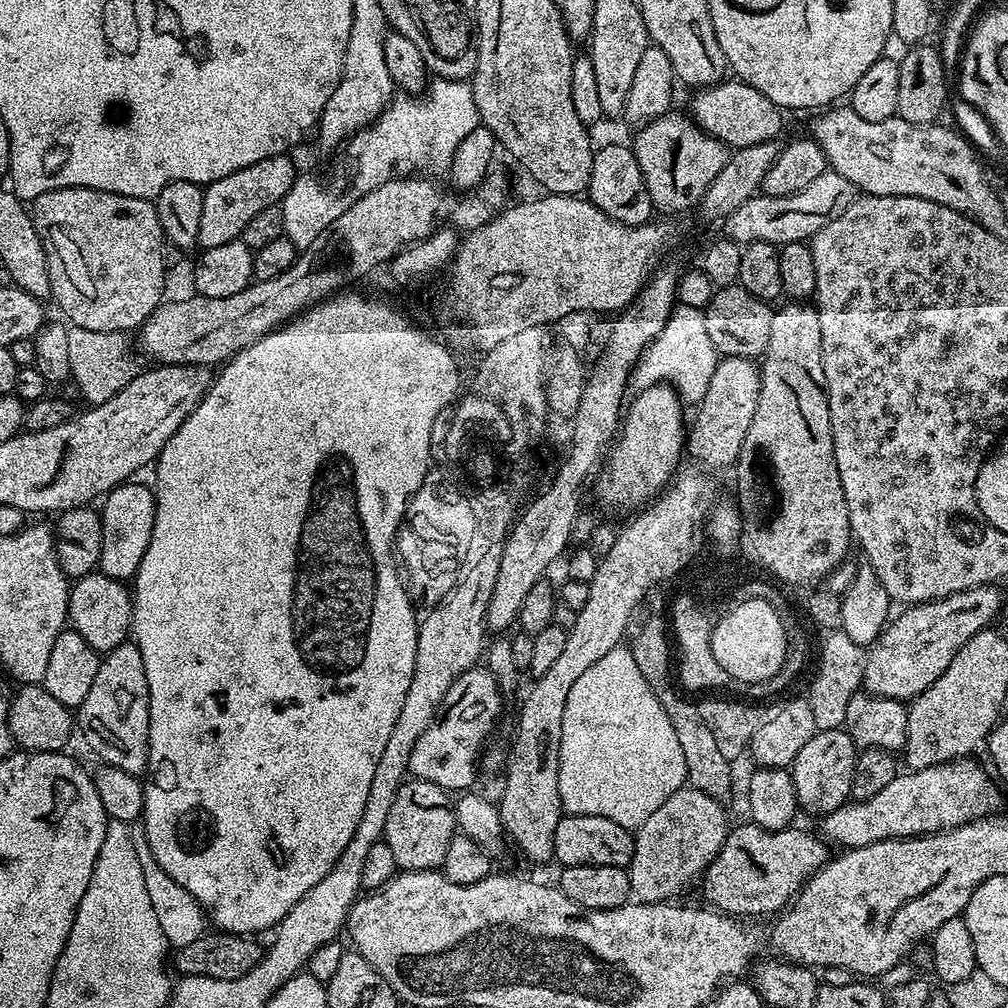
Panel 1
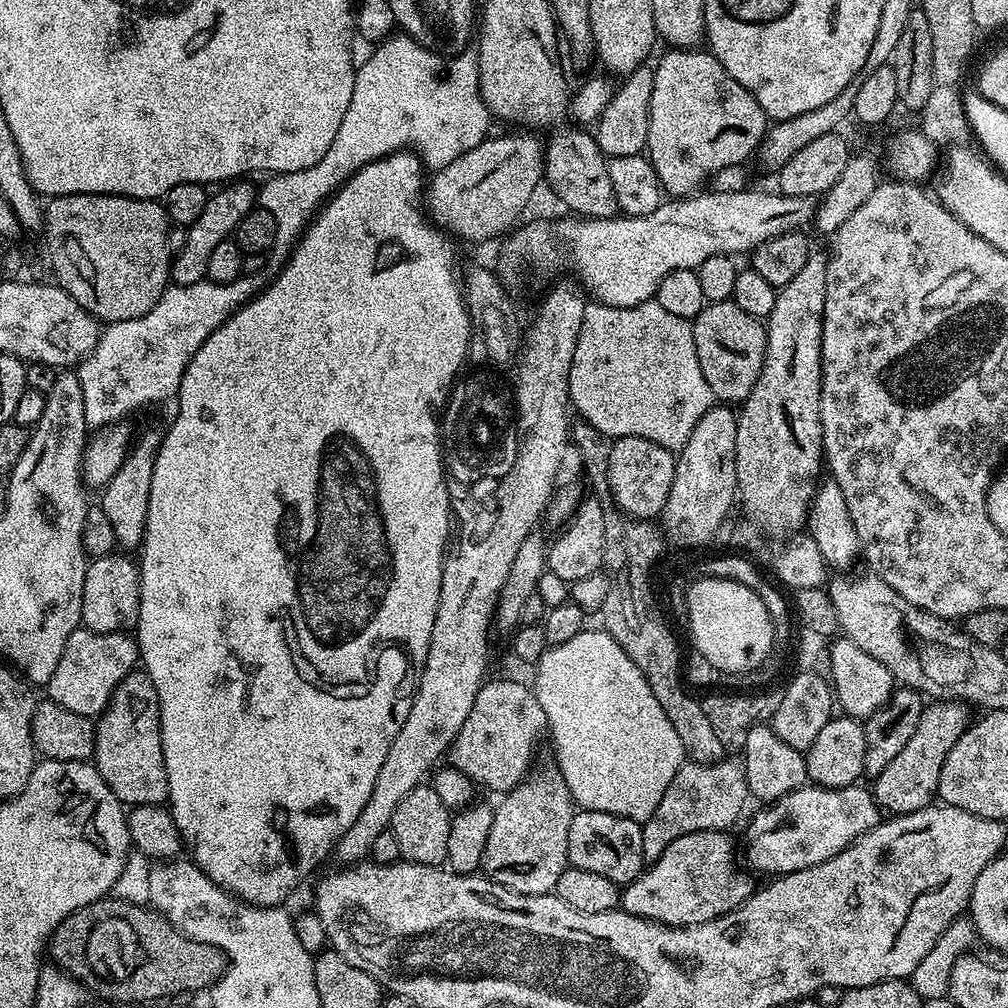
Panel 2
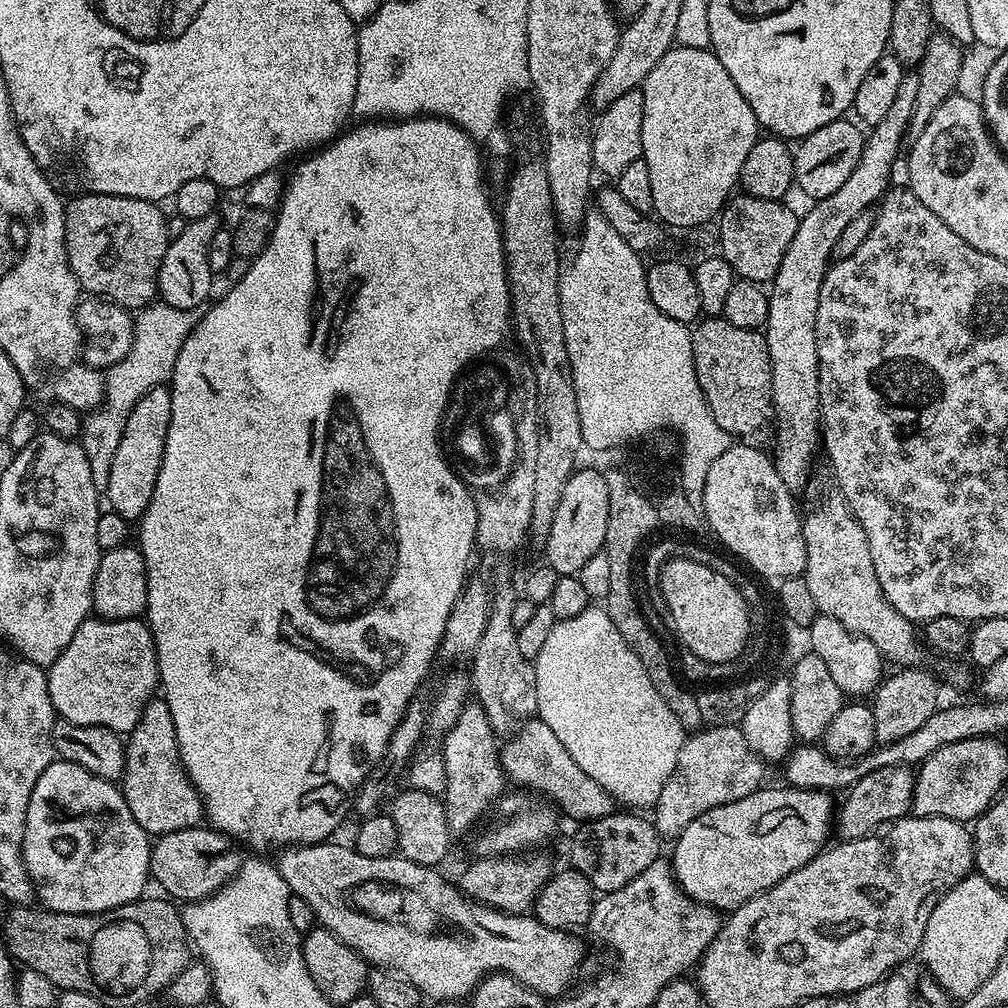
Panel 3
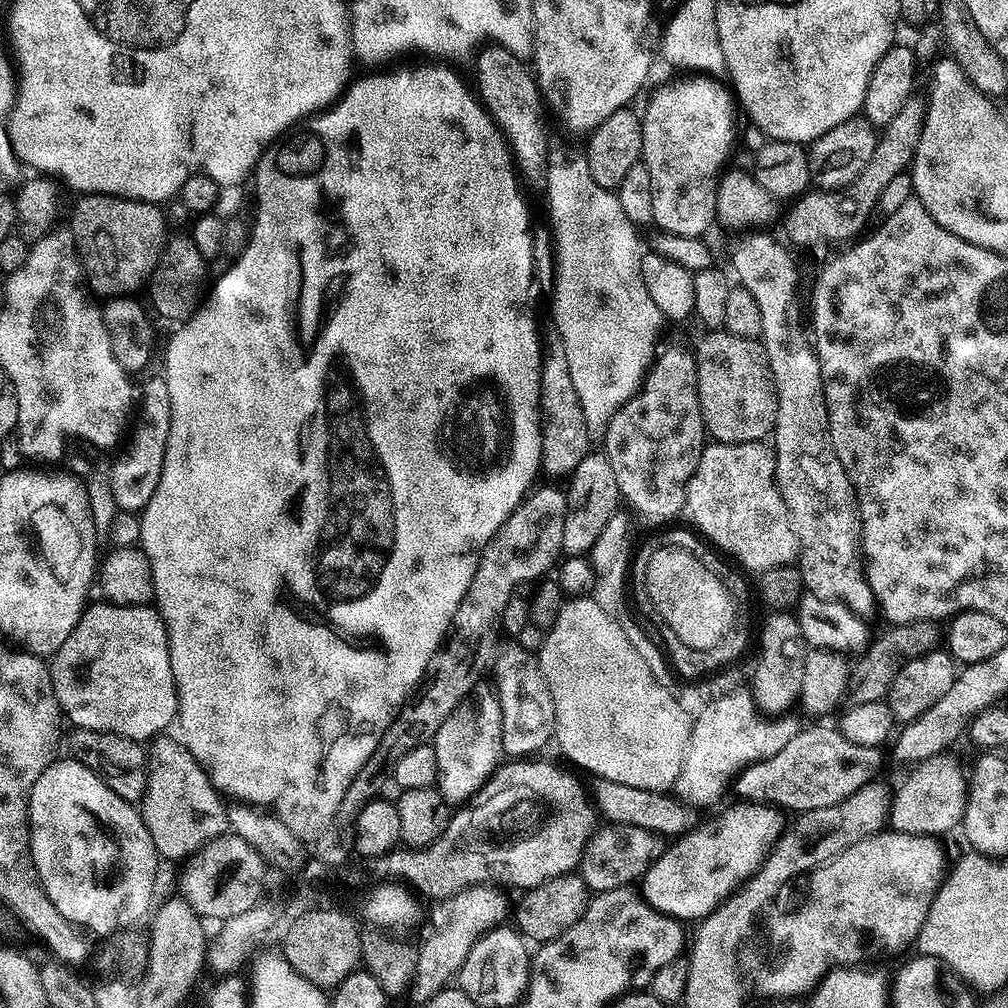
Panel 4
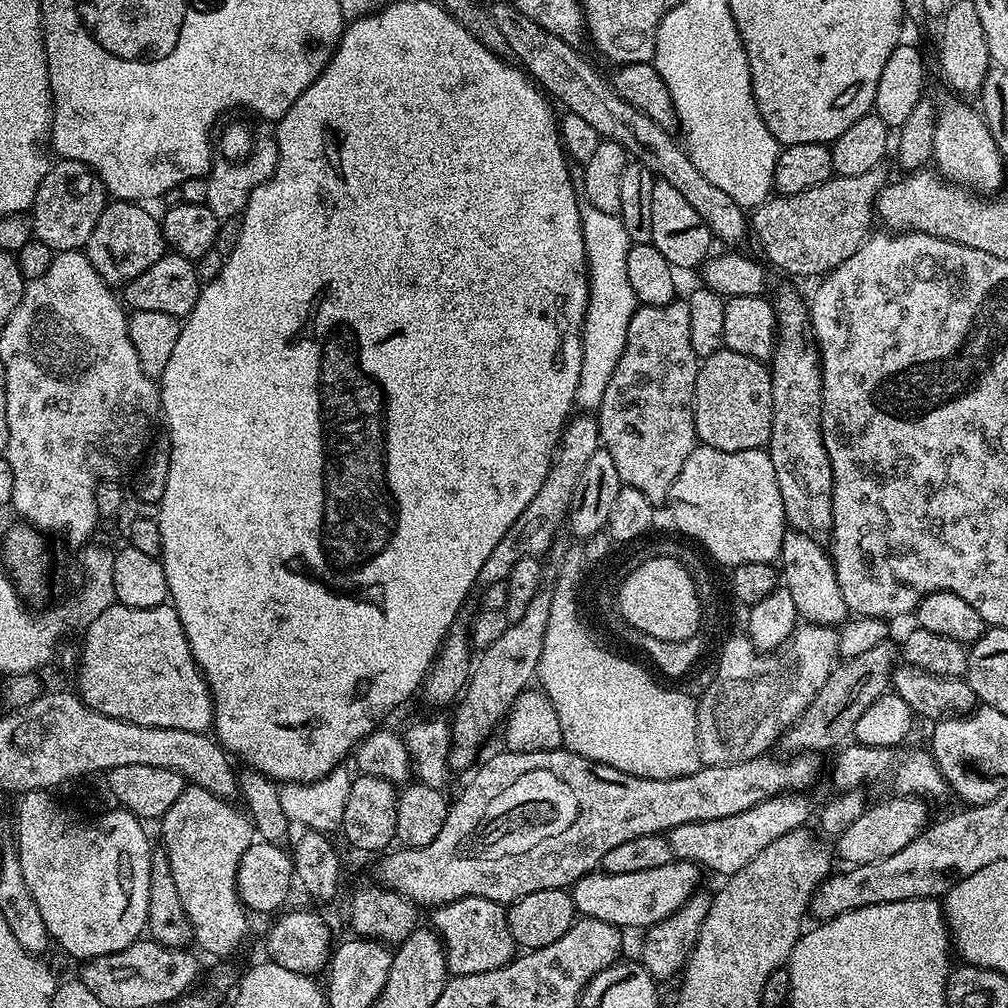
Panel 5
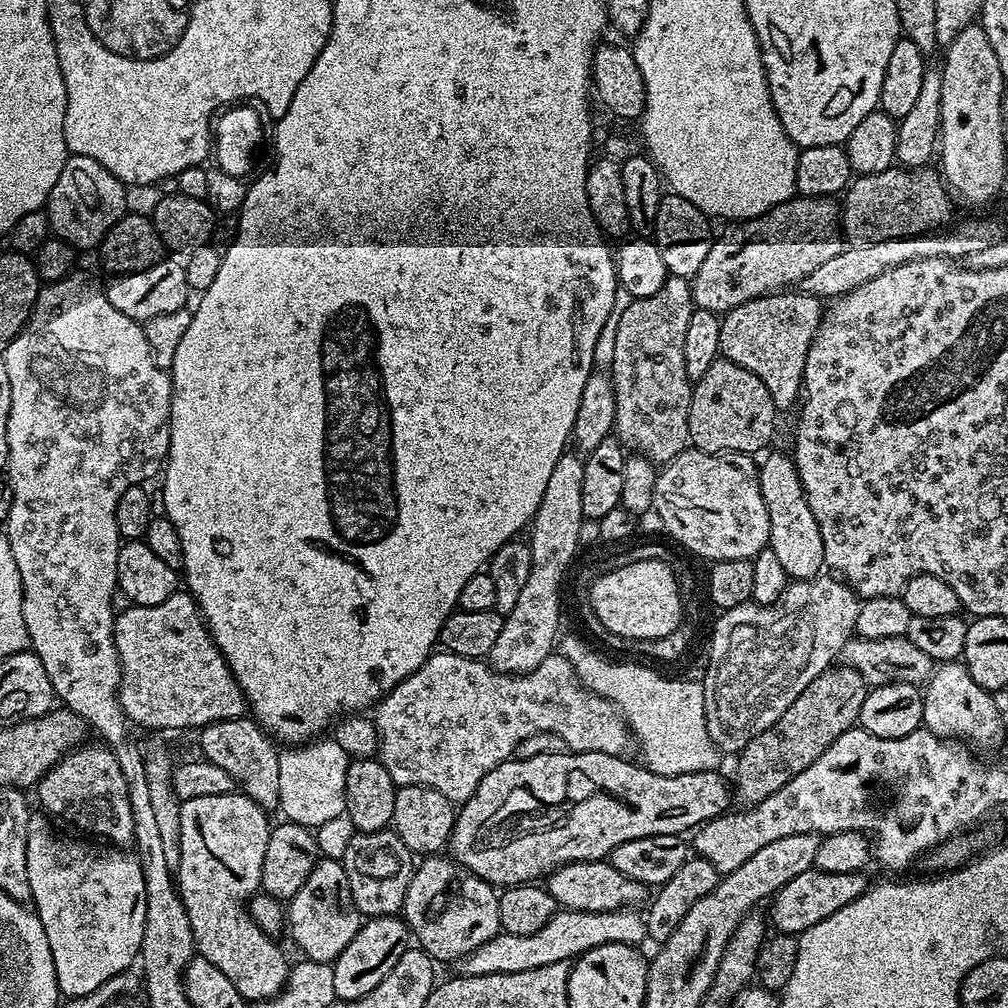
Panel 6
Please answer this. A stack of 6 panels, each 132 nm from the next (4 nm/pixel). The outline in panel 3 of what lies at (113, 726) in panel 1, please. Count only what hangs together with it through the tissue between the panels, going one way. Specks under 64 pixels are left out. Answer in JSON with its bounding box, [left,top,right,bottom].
[122,698,204,837]

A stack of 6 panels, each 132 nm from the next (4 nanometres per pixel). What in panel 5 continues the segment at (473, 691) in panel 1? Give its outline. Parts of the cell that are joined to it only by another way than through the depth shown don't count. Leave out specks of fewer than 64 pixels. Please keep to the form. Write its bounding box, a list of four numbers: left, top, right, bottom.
[666,792,812,877]

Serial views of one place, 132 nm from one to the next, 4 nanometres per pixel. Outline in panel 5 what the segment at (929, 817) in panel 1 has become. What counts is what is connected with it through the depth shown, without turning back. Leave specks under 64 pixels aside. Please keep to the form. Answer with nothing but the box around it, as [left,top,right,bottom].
[570,858,701,930]

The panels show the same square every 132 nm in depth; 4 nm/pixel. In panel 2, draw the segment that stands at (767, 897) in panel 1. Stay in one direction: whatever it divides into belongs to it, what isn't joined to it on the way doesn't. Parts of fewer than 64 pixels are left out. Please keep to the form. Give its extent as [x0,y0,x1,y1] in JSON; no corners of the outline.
[619,830,754,928]

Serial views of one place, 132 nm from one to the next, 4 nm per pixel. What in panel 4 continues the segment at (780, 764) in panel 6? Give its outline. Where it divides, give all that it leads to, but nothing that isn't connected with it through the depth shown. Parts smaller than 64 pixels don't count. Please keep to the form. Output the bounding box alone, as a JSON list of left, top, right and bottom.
[847,620,942,705]

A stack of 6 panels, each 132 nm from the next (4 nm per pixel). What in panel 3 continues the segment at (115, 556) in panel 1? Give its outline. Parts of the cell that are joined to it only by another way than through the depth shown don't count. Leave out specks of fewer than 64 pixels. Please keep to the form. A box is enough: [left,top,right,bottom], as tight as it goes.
[106,387,172,522]

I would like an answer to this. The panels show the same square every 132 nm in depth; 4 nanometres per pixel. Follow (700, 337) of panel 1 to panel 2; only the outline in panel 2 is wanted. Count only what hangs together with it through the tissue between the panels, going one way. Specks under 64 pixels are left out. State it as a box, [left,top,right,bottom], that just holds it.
[568,299,714,450]

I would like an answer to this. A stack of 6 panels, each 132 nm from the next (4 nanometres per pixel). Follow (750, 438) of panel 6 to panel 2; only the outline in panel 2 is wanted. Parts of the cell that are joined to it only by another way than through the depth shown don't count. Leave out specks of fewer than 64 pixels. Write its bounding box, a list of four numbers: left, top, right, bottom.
[690,299,768,406]

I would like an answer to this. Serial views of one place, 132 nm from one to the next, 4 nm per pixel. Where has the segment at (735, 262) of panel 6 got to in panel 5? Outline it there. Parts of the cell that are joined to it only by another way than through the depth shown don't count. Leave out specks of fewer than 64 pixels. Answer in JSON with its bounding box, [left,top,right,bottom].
[750,167,889,277]

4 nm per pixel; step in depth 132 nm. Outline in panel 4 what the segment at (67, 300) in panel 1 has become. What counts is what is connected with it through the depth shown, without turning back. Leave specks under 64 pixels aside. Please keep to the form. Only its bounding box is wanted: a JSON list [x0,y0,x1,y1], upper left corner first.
[70,194,170,298]

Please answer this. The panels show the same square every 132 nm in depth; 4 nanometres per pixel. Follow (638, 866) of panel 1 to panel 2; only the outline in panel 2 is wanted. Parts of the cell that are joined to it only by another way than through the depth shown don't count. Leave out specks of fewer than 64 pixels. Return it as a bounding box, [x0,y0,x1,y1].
[642,758,750,861]

